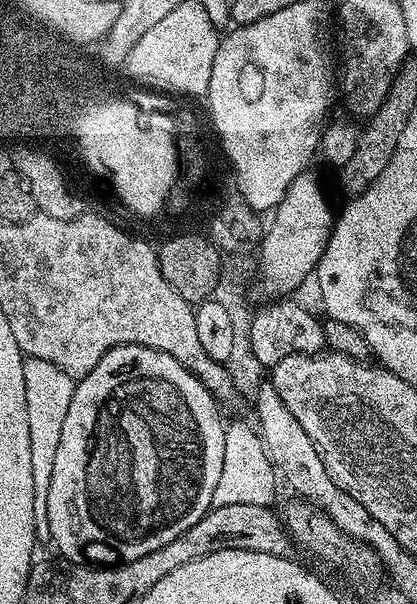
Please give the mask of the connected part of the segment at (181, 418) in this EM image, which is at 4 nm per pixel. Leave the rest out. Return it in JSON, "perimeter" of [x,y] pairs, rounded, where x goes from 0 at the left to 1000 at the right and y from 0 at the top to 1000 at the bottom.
{"perimeter":[[[290,571],[261,578],[211,614],[211,621],[185,626],[173,654],[173,667],[163,667],[163,687],[153,687],[153,709],[144,719],[144,735],[134,745],[134,762],[125,772],[125,800],[115,805],[115,873],[120,896],[139,901],[139,909],[161,929],[223,932],[228,935],[278,935],[295,929],[336,925],[336,919],[355,919],[355,912],[376,912],[393,899],[412,899],[422,886],[441,886],[460,866],[508,841],[508,813],[518,813],[518,798],[528,793],[528,773],[537,773],[537,714],[542,704],[523,685],[525,672],[465,671],[475,664],[480,639],[463,627],[436,631],[434,616],[417,618],[408,631],[417,644],[456,671],[398,671],[398,604],[403,593],[396,584],[372,578],[350,578],[343,571]]]}

